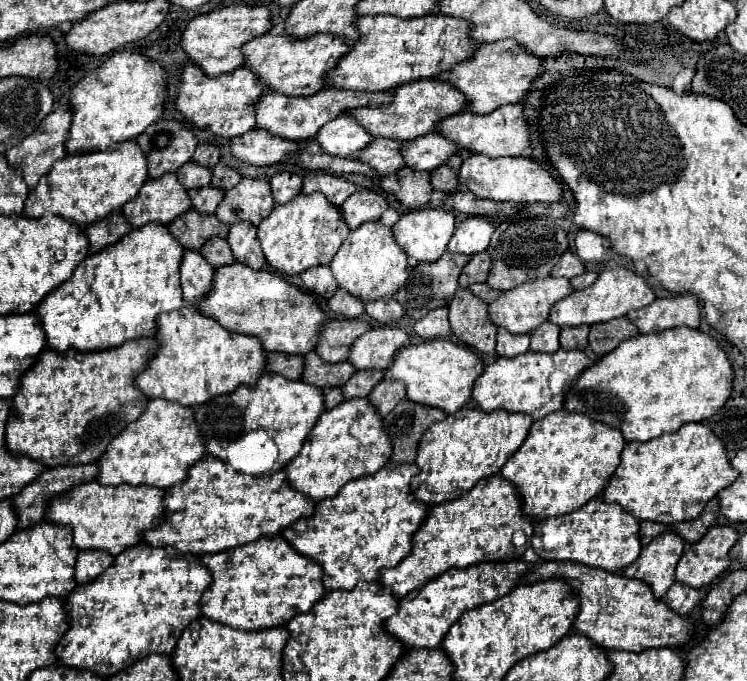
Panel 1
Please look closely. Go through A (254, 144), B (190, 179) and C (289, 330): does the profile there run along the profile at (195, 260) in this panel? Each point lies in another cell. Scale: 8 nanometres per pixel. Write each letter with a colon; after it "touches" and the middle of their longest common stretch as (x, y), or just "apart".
A: apart
B: apart
C: touches (209, 289)

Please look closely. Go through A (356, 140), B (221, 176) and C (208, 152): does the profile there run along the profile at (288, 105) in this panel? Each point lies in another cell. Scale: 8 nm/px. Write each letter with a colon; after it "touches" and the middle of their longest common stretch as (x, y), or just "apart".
A: touches (329, 121)
B: apart
C: apart

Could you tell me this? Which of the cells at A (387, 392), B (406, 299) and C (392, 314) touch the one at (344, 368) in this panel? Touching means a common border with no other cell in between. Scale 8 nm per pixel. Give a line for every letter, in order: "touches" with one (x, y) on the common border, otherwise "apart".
A: apart
B: apart
C: apart

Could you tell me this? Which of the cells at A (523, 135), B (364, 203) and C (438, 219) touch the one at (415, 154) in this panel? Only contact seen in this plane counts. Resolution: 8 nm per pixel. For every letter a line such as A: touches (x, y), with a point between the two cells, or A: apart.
A: touches (452, 141)
B: apart
C: apart

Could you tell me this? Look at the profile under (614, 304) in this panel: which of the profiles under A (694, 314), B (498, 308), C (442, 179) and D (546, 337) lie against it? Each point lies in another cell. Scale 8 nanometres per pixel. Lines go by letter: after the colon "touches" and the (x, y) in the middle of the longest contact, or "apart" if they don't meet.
A: touches (641, 307)
B: touches (556, 304)
C: apart
D: touches (554, 323)

